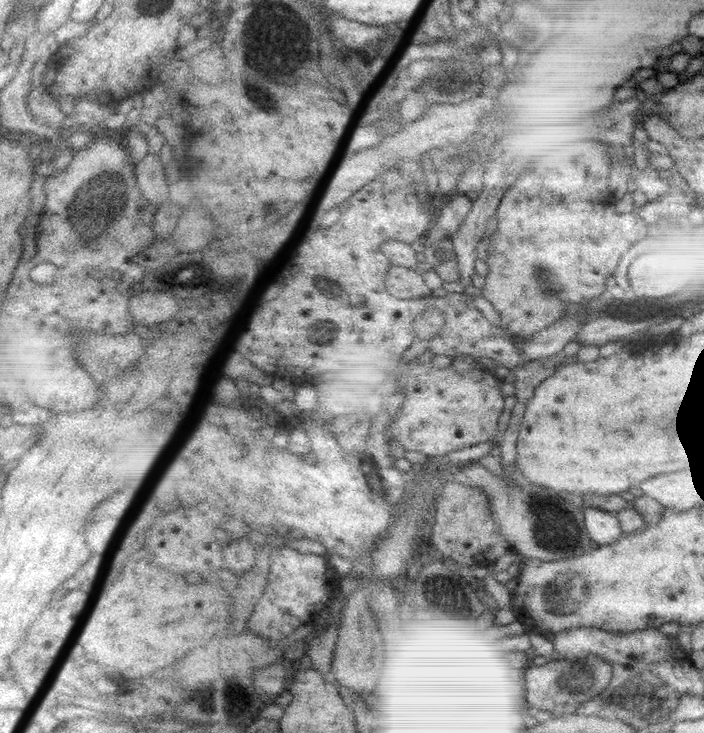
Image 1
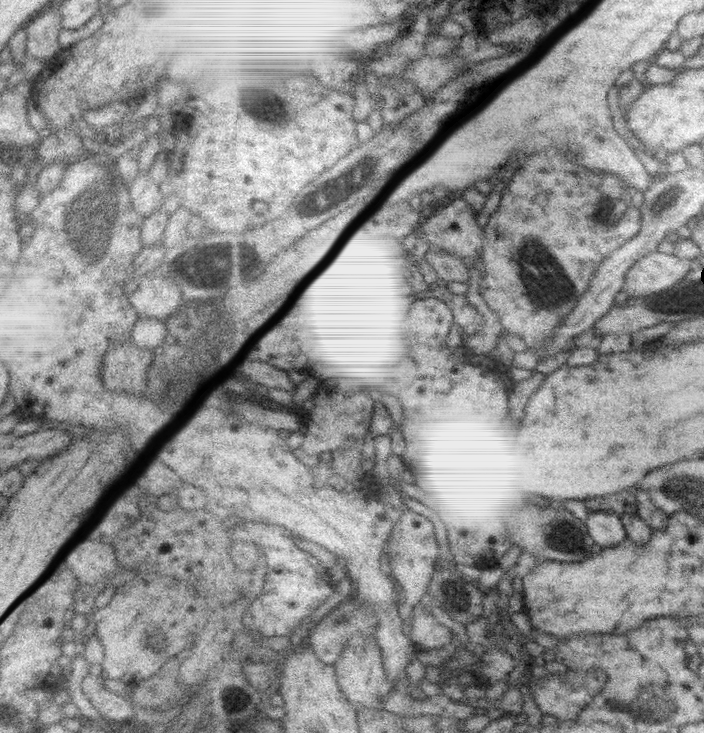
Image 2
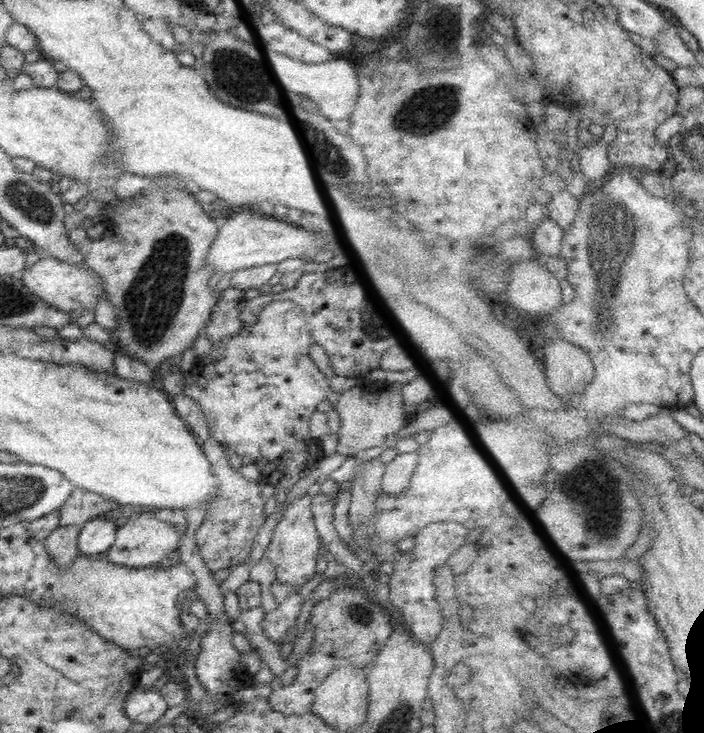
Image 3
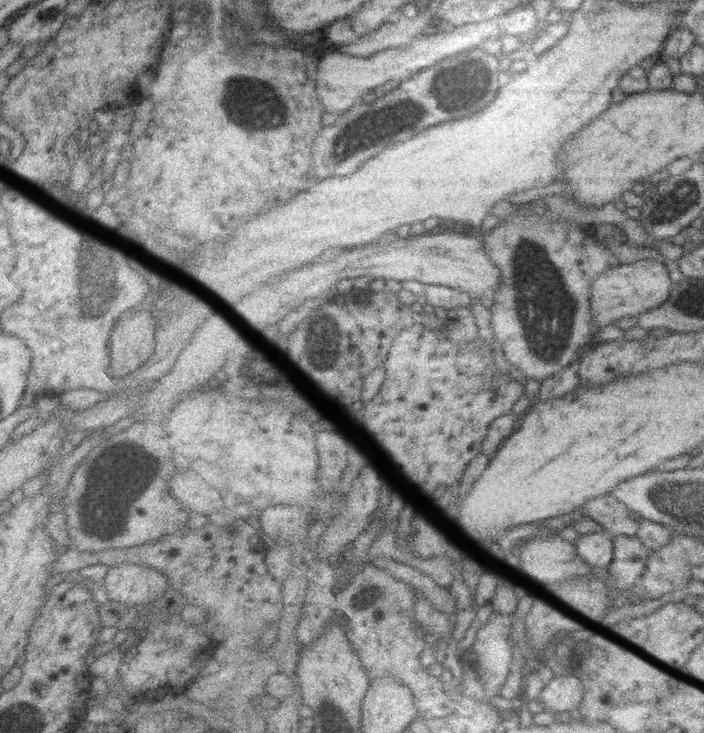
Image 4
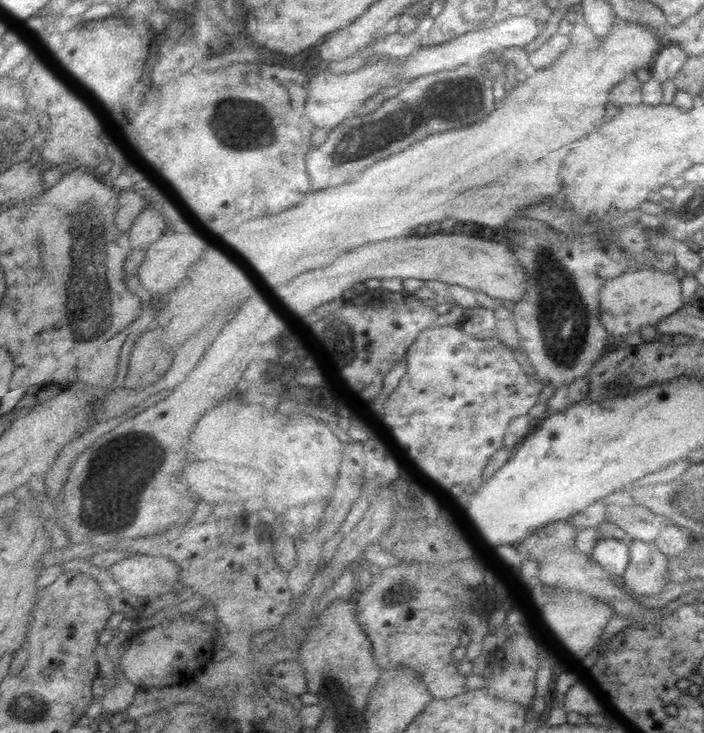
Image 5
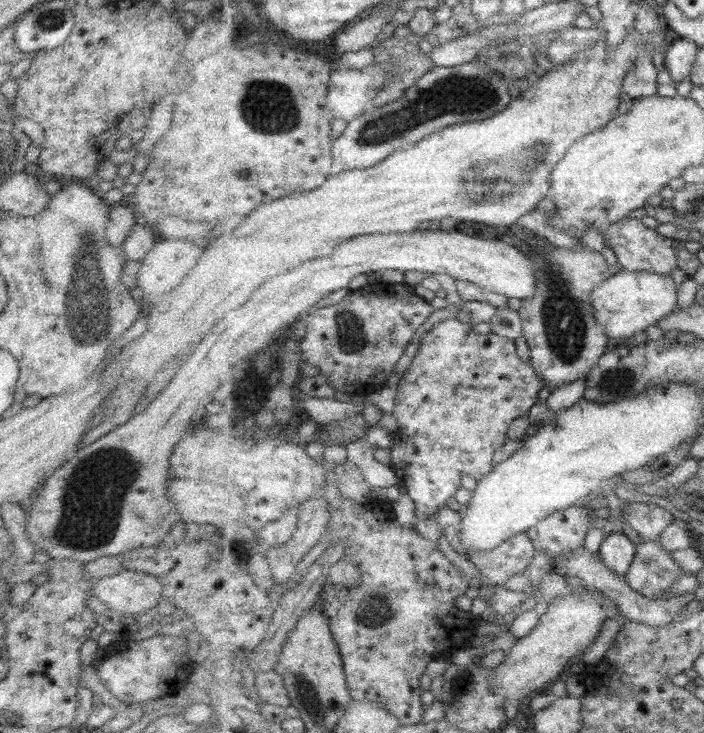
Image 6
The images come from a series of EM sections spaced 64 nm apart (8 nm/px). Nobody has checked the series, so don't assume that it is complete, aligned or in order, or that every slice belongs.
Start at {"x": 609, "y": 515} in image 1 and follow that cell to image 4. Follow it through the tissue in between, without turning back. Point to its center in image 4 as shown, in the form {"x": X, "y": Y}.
{"x": 600, "y": 549}

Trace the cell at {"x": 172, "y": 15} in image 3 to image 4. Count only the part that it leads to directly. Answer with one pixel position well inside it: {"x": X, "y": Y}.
{"x": 568, "y": 0}

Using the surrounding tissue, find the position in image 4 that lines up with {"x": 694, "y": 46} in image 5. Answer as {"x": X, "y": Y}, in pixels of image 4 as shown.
{"x": 699, "y": 33}

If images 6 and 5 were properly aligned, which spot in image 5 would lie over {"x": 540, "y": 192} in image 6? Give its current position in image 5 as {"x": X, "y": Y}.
{"x": 543, "y": 194}

